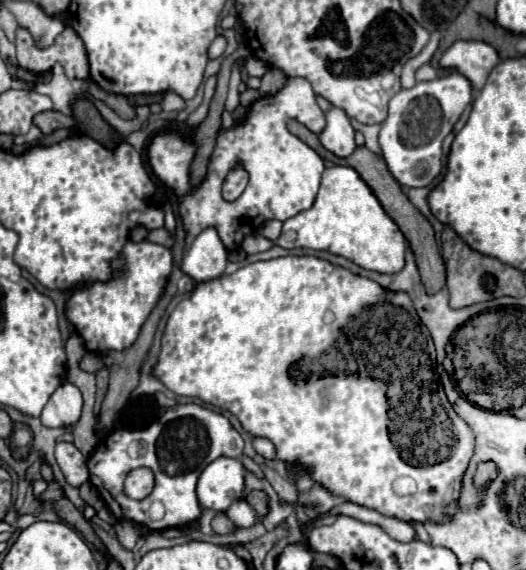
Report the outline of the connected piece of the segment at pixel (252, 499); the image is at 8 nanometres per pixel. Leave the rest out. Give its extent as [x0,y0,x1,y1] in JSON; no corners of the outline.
[244,491,270,519]

